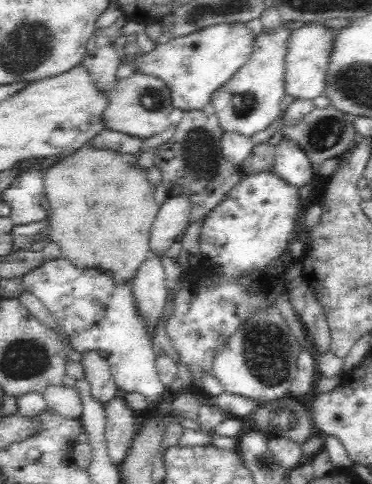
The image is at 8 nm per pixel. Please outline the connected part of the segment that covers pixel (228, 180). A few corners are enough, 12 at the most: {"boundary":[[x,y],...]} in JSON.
{"boundary":[[185,111],[158,146],[169,197],[192,222],[243,175],[223,157],[216,114]]}

